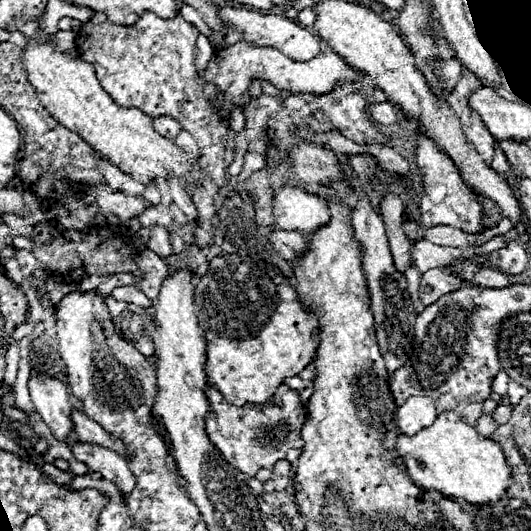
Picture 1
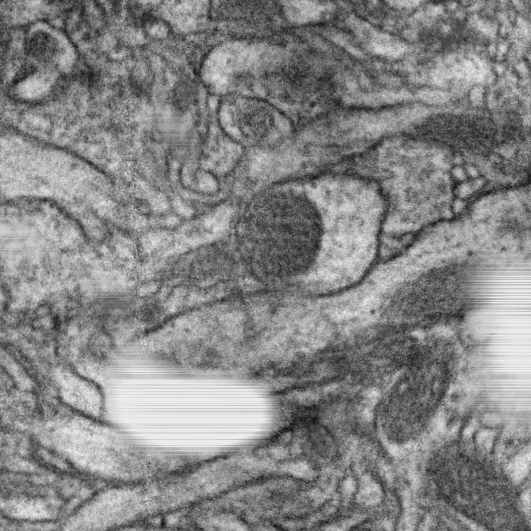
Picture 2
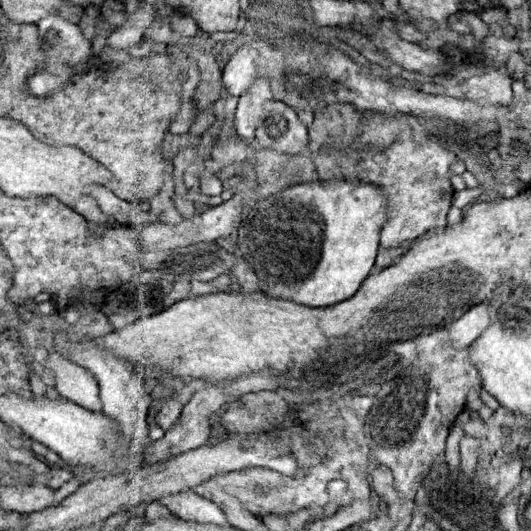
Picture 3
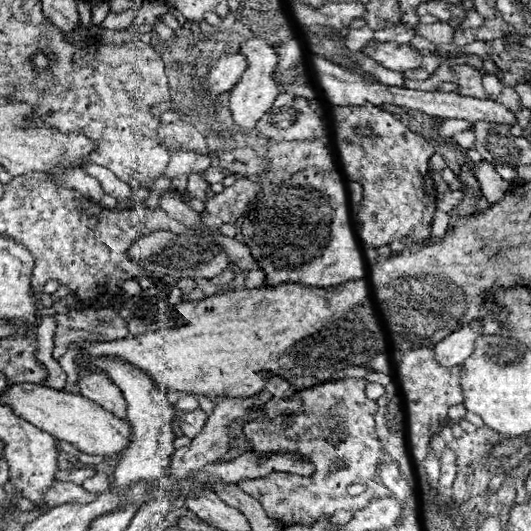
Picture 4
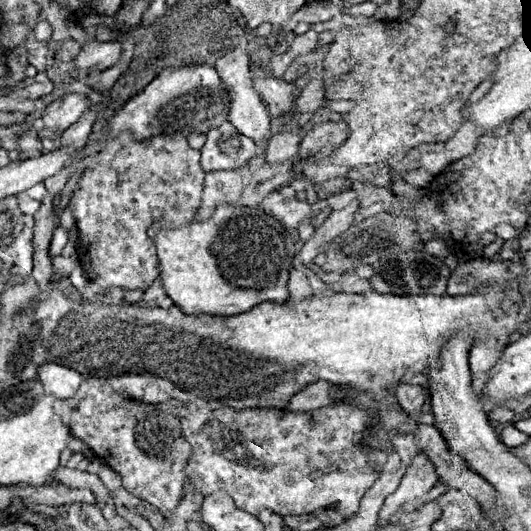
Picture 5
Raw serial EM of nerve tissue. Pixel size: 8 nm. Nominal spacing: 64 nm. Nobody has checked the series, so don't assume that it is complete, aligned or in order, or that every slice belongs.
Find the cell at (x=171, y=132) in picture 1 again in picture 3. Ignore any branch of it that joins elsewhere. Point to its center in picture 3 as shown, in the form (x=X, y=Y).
(x=87, y=206)

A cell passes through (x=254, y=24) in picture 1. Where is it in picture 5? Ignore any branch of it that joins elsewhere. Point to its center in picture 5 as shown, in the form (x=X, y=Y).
(x=481, y=359)

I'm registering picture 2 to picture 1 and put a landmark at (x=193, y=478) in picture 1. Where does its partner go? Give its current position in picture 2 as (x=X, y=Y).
(x=424, y=109)

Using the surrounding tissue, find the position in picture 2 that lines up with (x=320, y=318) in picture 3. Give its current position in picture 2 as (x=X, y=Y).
(x=326, y=306)

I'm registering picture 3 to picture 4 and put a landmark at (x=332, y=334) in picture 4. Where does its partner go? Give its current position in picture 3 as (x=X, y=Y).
(x=326, y=351)

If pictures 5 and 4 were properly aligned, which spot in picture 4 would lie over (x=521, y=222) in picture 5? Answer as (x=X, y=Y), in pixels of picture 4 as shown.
(x=35, y=279)

